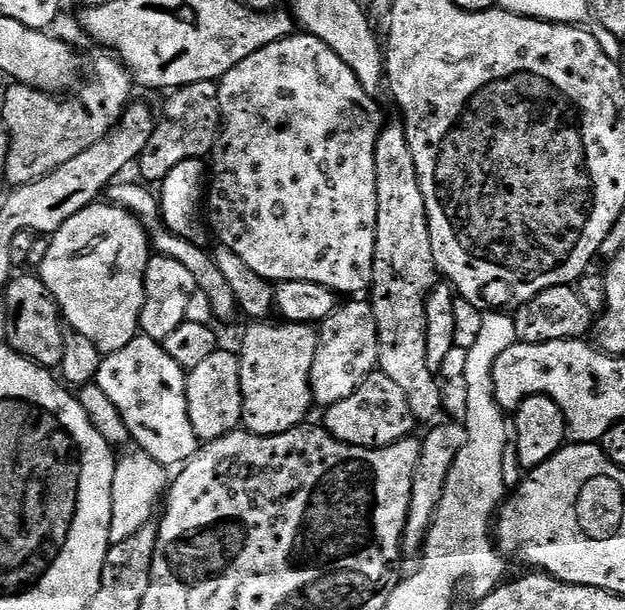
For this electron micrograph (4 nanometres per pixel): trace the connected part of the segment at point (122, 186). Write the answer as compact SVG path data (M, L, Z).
M118 180L108 187L108 201L112 205L123 208L141 223L144 227L144 232L149 235L149 244L154 255L170 258L171 260L179 260L179 264L183 264L183 268L187 268L187 272L191 272L194 287L204 292L207 300L211 300L214 319L220 320L220 318L229 318L232 314L236 315L238 308L235 292L231 292L231 287L227 285L223 272L219 272L216 257L210 251L208 254L203 247L189 242L193 240L190 240L186 235L172 234L165 227L165 223L161 221L161 203L158 195L154 191L152 194L149 191L152 189L148 185L142 184L140 181L137 181L138 183L125 181Z

